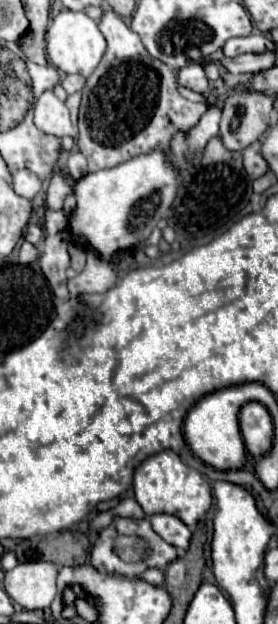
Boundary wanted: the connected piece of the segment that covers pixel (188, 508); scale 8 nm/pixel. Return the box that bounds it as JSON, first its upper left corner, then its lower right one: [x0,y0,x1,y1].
[134,450,212,526]

